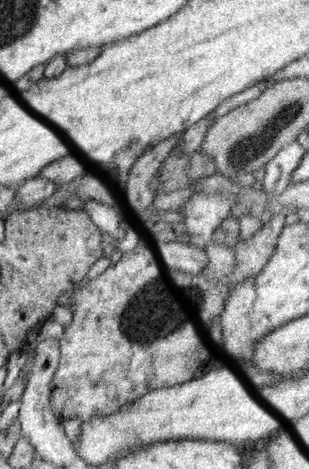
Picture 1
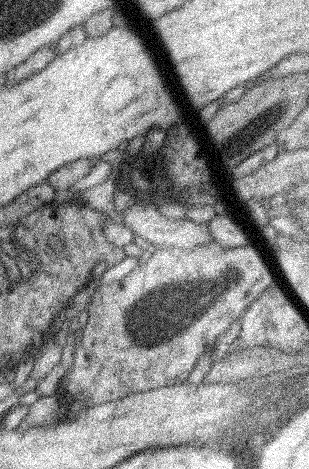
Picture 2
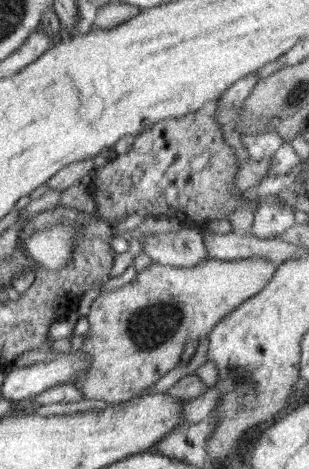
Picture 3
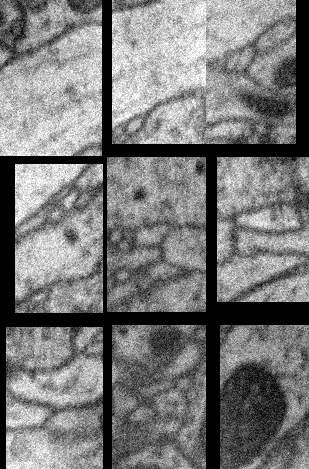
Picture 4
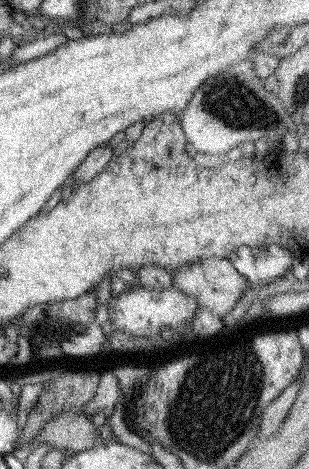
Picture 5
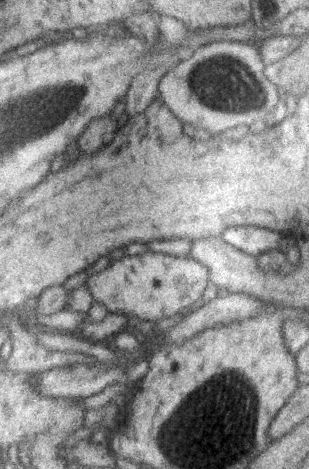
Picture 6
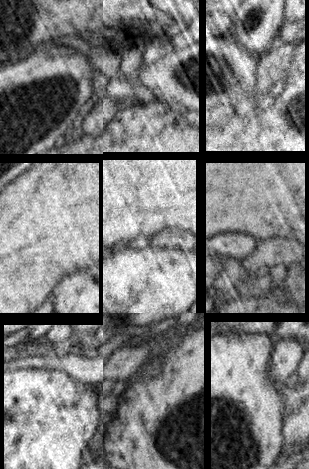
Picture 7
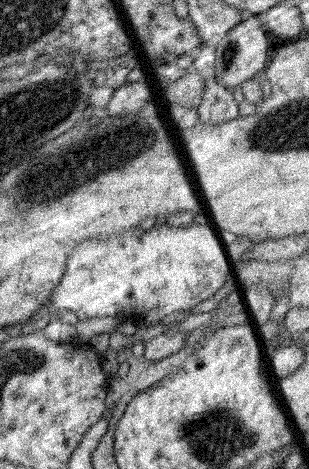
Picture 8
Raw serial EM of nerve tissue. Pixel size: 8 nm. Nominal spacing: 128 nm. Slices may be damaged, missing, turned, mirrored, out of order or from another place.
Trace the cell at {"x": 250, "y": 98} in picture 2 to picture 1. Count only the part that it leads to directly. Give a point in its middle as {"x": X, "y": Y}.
{"x": 250, "y": 137}

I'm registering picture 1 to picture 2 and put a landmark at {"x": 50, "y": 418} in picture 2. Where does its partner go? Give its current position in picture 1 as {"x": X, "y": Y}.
{"x": 50, "y": 415}

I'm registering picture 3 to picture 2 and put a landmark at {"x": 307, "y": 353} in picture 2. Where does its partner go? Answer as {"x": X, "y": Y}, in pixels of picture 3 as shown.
{"x": 289, "y": 362}

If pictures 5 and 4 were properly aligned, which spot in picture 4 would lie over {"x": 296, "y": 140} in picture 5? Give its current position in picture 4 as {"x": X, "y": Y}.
{"x": 281, "y": 117}

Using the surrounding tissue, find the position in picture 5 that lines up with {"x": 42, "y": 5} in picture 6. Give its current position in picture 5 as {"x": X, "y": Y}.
{"x": 43, "y": 12}

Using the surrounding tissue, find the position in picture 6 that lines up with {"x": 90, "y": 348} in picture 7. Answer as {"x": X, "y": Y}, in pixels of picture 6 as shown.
{"x": 87, "y": 336}

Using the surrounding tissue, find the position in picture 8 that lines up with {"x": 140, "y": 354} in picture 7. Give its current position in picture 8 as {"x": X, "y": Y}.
{"x": 150, "y": 351}

